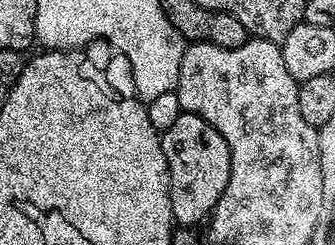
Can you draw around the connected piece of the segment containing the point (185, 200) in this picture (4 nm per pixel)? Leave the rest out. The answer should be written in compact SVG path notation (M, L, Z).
M185 112L171 127L161 131L161 136L170 177L172 216L179 227L194 228L197 222L205 223L209 219L224 188L228 188L228 176L232 172L228 140L224 140L208 120Z

